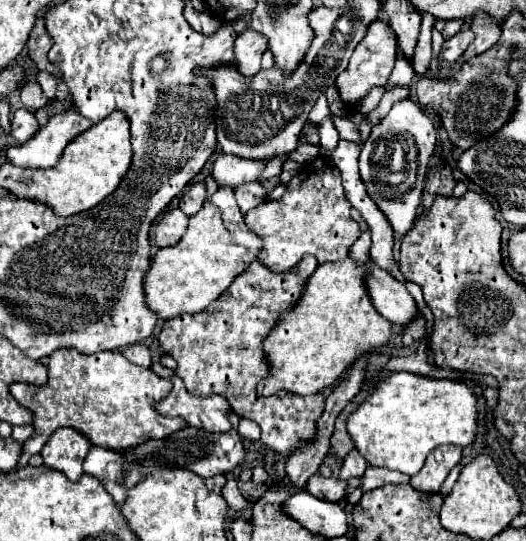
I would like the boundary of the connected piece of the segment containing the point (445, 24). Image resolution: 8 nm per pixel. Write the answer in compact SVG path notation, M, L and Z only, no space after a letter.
M439 19L435 21L435 29L441 31L441 35L445 39L451 39L453 35L457 35L459 29L461 29L461 25L463 25L463 21L439 21Z

